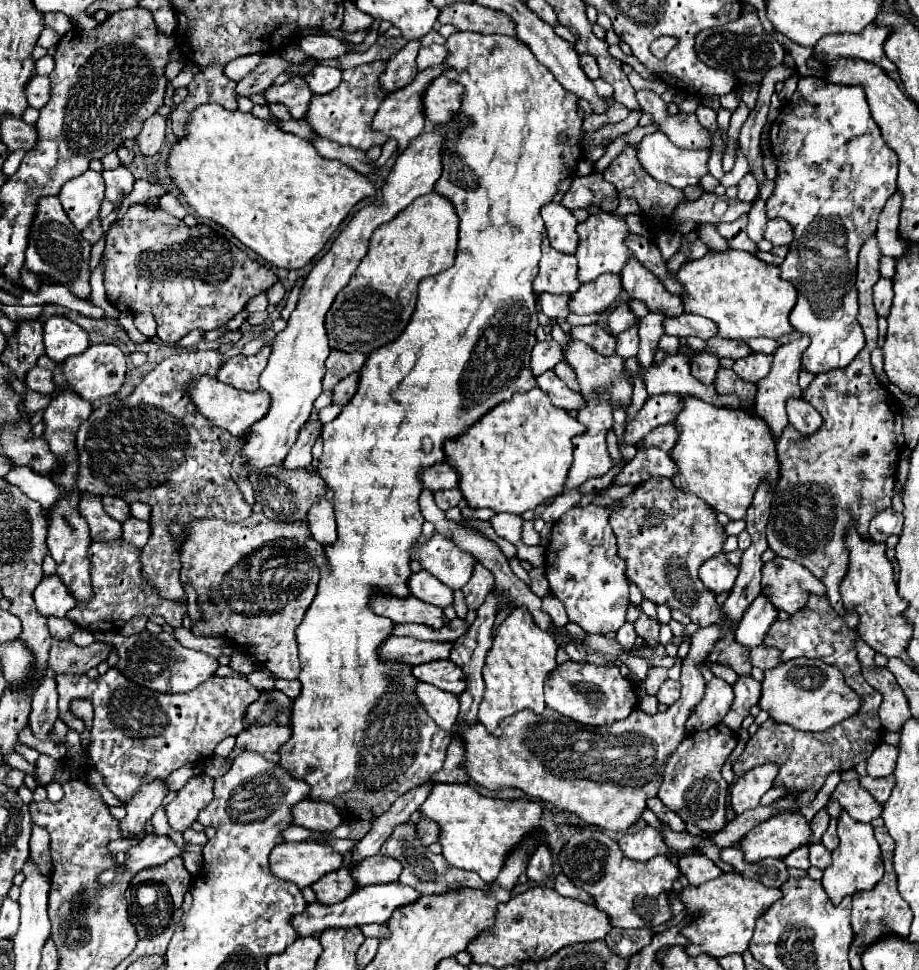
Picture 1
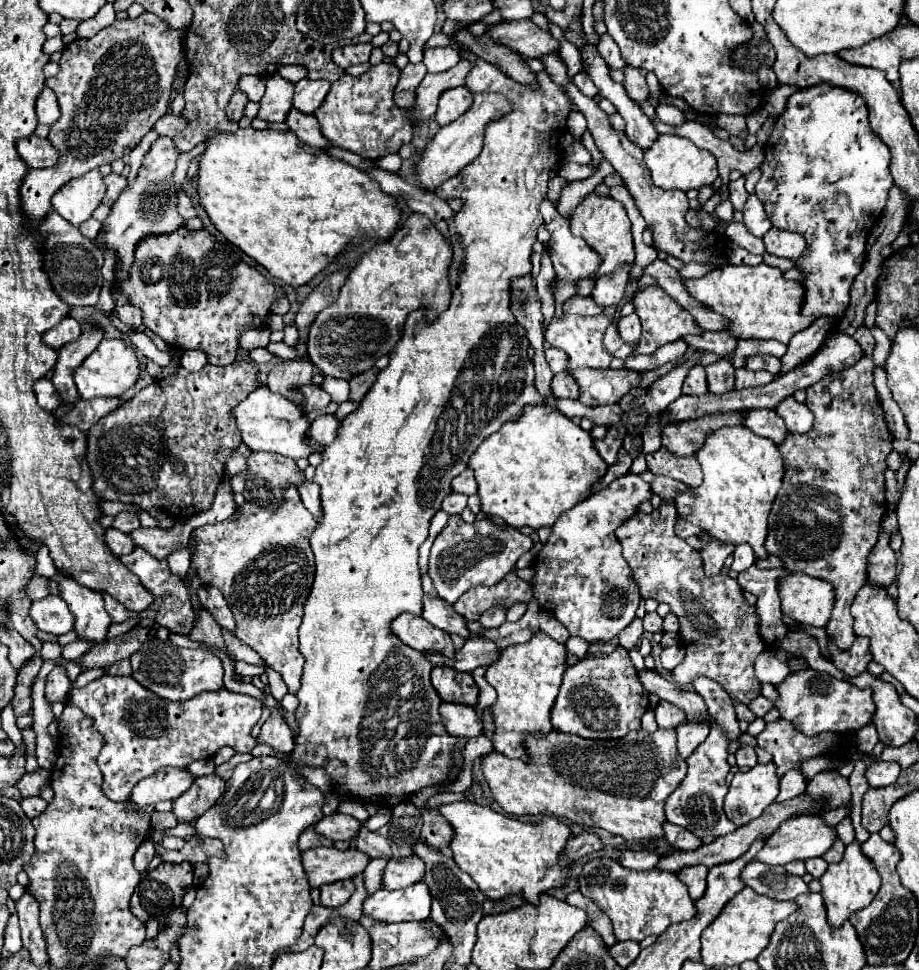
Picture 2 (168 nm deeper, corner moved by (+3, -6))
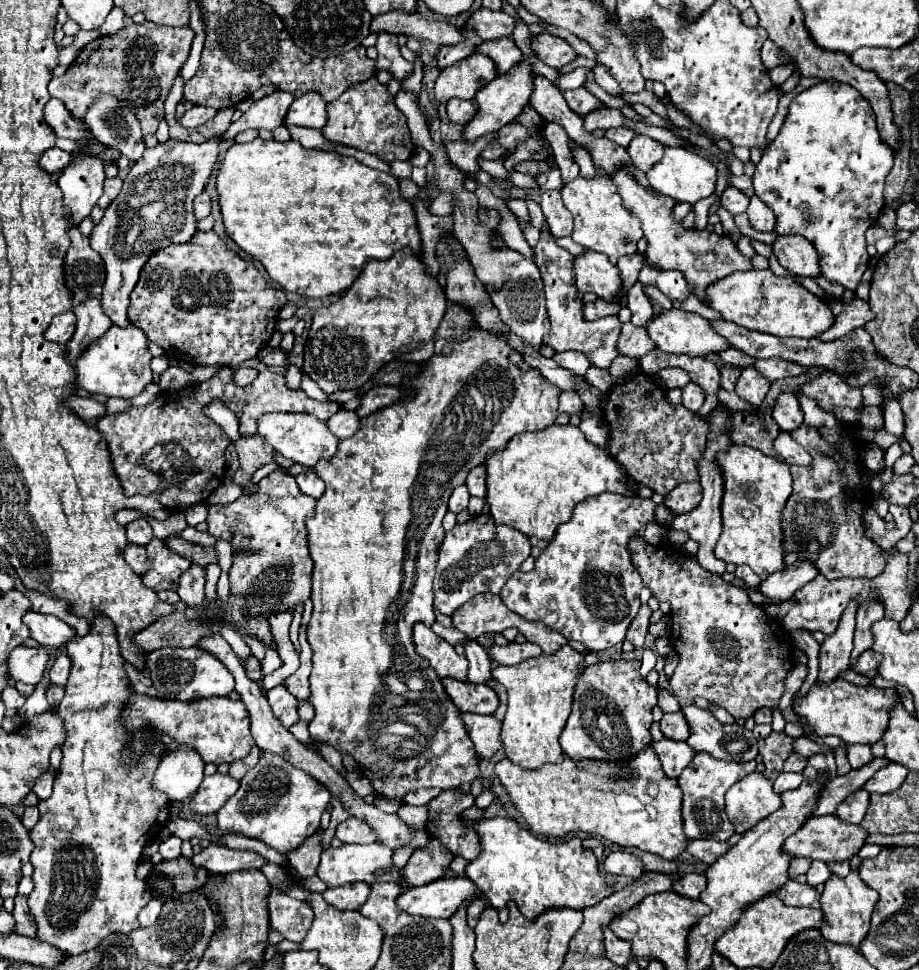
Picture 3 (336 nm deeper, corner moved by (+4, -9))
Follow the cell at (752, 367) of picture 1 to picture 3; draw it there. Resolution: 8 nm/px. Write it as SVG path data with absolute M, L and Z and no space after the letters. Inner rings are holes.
M753 366L743 368L737 384L735 384L735 394L743 400L747 400L751 406L761 406L765 394L769 392L769 380L761 376Z

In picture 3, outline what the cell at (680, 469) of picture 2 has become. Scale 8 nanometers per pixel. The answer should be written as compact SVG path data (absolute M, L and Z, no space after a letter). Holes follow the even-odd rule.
M641 372L627 384L615 386L603 412L609 424L609 452L627 468L635 482L663 496L681 482L699 482L697 460L701 460L701 452L705 452L709 426L705 426L705 418L685 410L685 406L669 404L665 390L657 386L653 378Z

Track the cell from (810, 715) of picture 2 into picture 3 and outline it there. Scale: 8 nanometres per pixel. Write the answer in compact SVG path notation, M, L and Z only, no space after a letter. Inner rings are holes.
M837 678L829 684L827 682L815 682L803 698L797 696L793 700L793 710L795 710L797 716L801 716L811 726L811 730L817 736L839 736L847 744L873 744L873 742L881 740L881 736L887 728L887 722L889 722L889 708L895 702L899 702L897 690L891 690L891 688L881 690L881 688L875 688L875 686L853 686L853 684Z

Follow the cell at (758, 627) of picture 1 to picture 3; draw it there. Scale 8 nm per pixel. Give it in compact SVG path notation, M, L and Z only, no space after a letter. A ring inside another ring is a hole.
M795 562L793 566L769 574L765 580L761 580L759 590L767 596L767 600L789 600L795 590L805 586L809 580L817 576L817 568L811 562Z

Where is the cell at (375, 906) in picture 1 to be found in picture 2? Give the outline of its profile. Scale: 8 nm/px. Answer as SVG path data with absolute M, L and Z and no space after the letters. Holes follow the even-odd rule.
M424 881L400 891L380 889L364 901L364 913L384 923L426 921L430 917L432 893Z

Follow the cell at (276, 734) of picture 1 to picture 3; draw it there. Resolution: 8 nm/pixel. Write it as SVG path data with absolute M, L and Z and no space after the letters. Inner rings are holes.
M277 686L277 688L271 688L267 692L267 700L275 712L275 716L281 720L281 724L285 728L289 728L291 724L295 724L299 720L297 716L297 700L291 692L287 692L287 688L283 686Z

